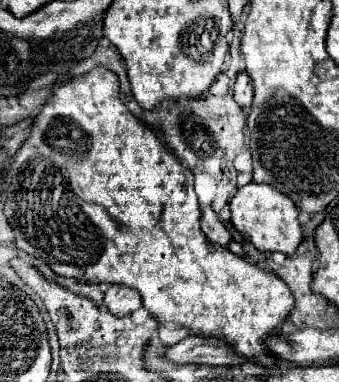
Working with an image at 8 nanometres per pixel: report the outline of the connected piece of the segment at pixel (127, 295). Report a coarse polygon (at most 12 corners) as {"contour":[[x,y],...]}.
{"contour":[[109,285],[105,307],[119,317],[141,307],[141,295],[123,285]]}

